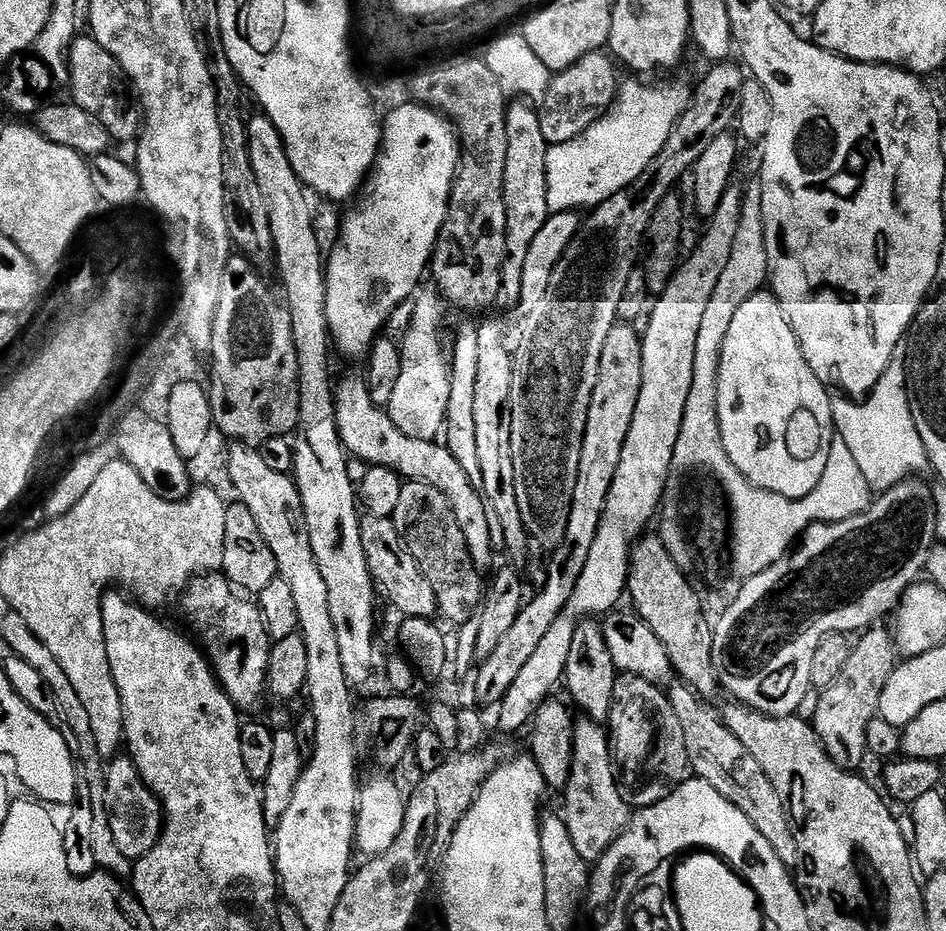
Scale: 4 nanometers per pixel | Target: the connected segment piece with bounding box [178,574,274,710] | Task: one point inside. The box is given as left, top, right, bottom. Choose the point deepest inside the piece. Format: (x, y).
(236, 642)

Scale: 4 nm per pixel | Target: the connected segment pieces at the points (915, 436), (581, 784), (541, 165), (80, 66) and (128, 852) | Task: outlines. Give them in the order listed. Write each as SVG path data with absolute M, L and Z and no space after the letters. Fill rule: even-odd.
M890 368L879 379L879 382L864 401L855 402L847 399L844 399L845 401L837 399L834 404L834 424L838 429L839 439L846 442L859 469L862 470L867 484L878 494L888 492L894 485L900 484L904 480L913 479L930 462L930 459L927 458L928 454L916 414L911 404L903 400L903 382L901 374Z
M578 726L573 729L572 770L564 787L566 794L564 821L575 849L588 864L594 864L599 860L601 854L621 835L632 817L631 807L629 806L629 810L618 788L618 778L610 778L615 772L608 772L606 756L612 750L604 750L604 745L610 740L608 736L600 736L603 730L605 729L600 726L582 729ZM596 762L598 768L592 768ZM582 775L584 778L588 776L588 780L579 780L577 776Z
M512 102L507 105L508 114L508 153L506 154L506 174L504 175L505 208L508 211L508 259L504 262L504 283L508 286L519 285L524 274L524 259L538 230L547 222L550 215L548 207L548 149L544 131L540 125L537 109L532 109L528 102Z
M88 34L77 35L68 50L66 59L67 83L72 84L71 103L75 107L86 110L86 114L94 114L94 118L98 118L98 122L106 126L113 141L135 141L142 131L142 108L130 91L130 81L125 76L122 66Z
M127 754L117 755L107 761L102 779L104 786L104 808L108 822L110 841L133 862L141 860L160 842L160 832L164 829L164 809L156 795L146 786L138 774L136 764Z

